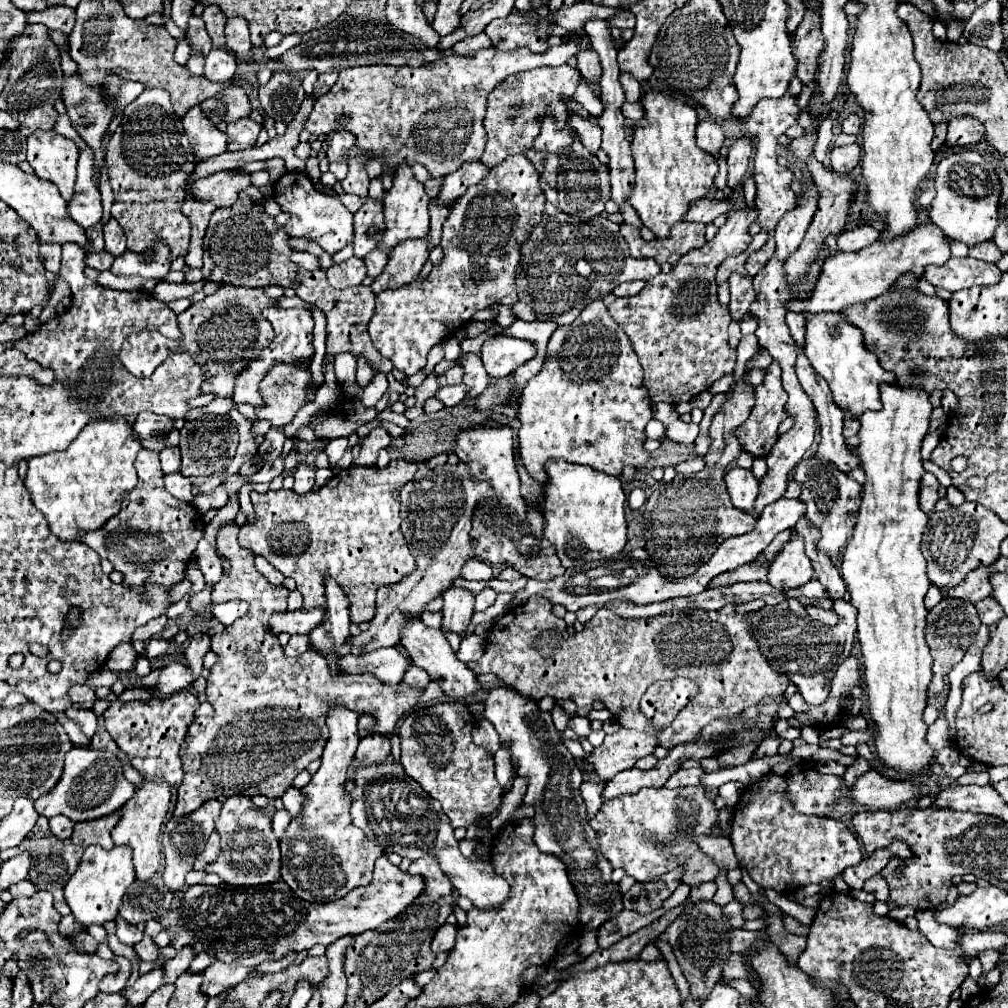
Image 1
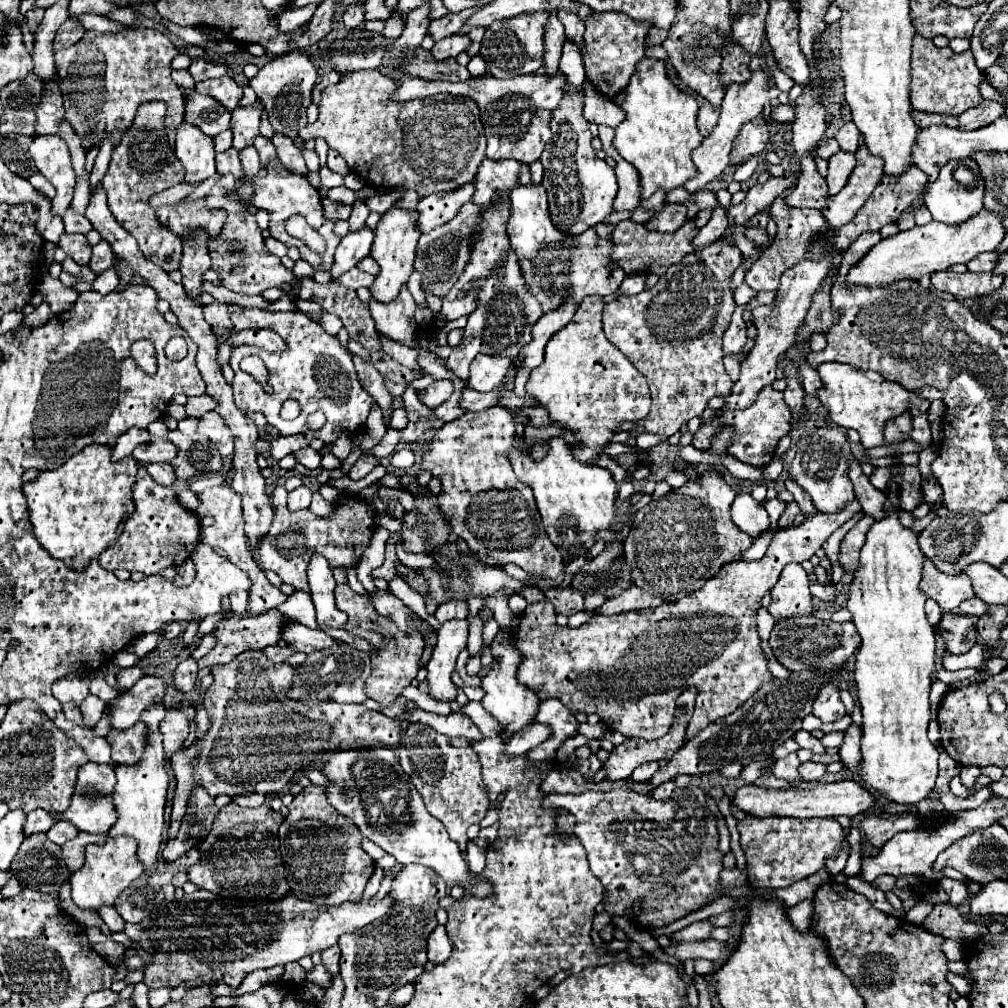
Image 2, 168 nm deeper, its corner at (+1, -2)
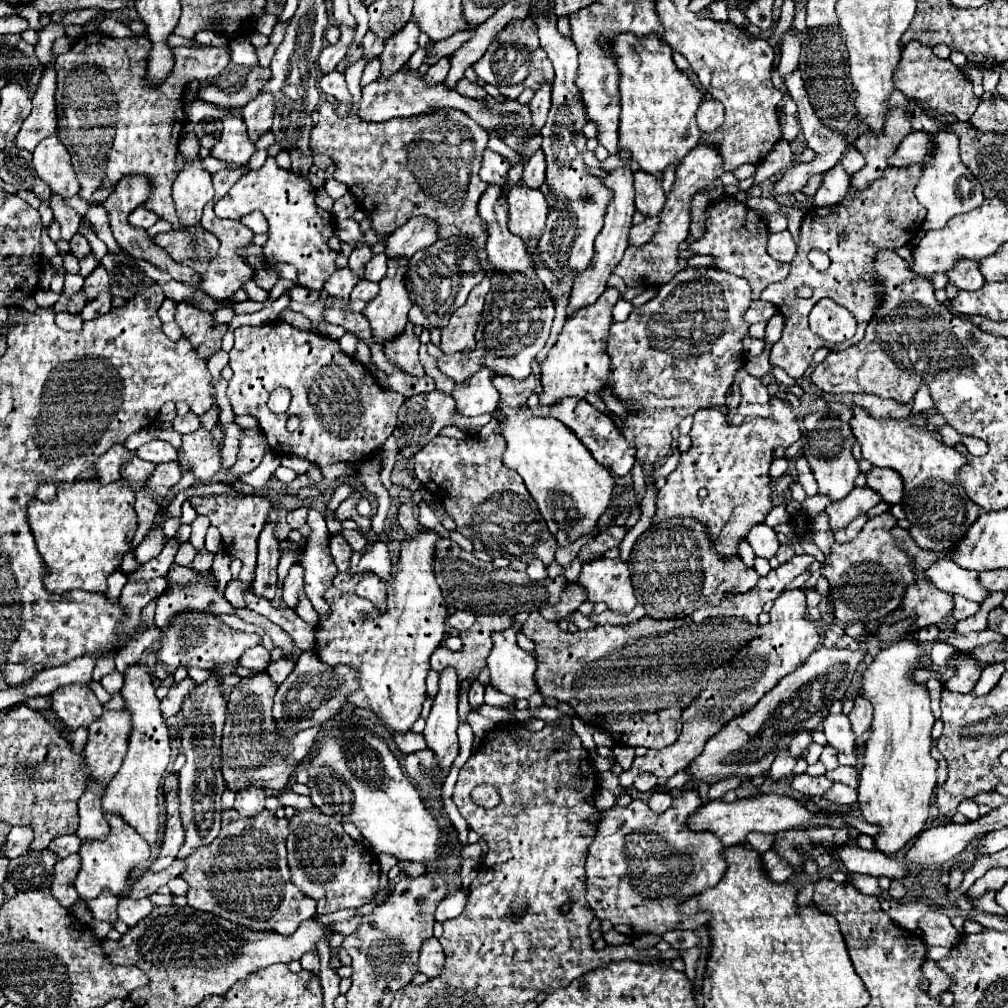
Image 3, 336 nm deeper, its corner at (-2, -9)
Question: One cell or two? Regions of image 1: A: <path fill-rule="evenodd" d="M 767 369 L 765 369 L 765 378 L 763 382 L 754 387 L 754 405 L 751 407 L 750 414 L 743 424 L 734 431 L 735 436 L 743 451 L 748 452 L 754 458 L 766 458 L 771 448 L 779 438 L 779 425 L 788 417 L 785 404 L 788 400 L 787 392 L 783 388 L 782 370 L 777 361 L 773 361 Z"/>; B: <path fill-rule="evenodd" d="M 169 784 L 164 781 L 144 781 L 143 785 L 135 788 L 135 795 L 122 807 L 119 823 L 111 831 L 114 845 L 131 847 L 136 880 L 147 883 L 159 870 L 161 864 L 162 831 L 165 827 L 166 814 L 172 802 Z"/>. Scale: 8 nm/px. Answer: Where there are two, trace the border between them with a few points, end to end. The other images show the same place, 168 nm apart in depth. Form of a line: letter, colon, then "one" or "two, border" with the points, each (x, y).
A: one
B: one

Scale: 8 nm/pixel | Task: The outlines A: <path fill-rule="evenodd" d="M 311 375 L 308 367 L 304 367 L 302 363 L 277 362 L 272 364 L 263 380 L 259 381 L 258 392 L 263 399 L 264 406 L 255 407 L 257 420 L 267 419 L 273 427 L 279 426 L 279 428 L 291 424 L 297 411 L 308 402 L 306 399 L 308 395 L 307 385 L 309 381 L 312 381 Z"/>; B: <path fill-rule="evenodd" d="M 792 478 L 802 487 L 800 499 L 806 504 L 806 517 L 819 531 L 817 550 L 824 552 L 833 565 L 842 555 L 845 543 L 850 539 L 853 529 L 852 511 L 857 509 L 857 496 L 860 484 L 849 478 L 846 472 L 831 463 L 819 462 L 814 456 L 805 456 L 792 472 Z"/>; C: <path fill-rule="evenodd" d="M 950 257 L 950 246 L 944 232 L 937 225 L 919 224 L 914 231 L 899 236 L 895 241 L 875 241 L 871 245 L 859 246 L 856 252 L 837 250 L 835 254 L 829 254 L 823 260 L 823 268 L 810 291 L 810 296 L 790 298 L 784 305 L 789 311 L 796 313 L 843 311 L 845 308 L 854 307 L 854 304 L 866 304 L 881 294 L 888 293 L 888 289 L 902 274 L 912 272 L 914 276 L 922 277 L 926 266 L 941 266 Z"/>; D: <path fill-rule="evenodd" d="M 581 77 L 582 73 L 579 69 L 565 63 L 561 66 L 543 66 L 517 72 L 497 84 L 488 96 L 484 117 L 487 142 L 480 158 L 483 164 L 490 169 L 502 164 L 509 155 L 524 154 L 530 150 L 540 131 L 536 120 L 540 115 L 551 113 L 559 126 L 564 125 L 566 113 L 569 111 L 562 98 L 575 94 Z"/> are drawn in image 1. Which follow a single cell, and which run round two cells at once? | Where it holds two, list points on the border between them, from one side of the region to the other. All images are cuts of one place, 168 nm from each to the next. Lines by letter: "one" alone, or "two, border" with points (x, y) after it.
A: one
B: one
C: one
D: one

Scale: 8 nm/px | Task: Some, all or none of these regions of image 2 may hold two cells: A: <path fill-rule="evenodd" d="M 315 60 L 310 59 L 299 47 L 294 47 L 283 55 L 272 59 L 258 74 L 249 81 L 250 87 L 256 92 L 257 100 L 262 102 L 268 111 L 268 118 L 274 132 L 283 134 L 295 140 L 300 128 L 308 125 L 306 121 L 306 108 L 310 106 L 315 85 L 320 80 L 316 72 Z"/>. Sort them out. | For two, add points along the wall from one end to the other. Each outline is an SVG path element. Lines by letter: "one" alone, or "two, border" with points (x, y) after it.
A: one

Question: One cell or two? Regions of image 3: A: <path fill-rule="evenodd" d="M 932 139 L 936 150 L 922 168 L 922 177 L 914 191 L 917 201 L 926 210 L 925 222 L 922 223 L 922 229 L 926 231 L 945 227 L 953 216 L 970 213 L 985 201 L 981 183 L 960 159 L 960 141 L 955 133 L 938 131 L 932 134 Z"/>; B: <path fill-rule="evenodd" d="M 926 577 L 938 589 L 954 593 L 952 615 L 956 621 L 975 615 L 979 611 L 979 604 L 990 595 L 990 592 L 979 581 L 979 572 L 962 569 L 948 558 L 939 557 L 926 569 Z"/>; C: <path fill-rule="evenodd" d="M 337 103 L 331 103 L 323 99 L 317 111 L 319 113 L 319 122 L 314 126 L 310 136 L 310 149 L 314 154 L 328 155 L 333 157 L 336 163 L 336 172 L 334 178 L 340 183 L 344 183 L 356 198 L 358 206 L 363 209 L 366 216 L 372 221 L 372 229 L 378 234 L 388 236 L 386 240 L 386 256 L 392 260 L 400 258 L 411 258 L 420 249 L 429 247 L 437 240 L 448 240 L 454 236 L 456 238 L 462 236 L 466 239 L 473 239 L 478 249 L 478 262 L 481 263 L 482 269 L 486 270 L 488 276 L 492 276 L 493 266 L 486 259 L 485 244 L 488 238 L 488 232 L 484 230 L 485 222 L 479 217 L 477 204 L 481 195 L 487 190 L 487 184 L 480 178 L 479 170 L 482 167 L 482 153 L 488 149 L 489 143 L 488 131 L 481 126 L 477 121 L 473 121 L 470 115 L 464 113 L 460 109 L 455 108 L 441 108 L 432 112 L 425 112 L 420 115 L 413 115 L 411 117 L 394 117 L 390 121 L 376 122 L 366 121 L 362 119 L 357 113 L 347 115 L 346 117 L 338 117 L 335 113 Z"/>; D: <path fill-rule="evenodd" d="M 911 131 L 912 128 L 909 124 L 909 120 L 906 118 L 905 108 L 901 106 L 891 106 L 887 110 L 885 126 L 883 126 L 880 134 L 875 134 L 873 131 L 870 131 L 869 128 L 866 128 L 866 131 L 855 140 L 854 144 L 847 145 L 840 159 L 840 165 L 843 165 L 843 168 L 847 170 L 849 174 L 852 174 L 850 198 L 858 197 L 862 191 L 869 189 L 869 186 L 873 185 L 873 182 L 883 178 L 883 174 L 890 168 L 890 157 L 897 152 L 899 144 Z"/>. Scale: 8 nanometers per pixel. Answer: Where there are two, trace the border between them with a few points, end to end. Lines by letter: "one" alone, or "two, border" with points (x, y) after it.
A: one
B: two, border (954, 596), (961, 595), (978, 604)
C: two, border (388, 236), (409, 218), (416, 215), (426, 215), (437, 225), (437, 235), (440, 239)
D: two, border (854, 144), (865, 161), (864, 165), (852, 174)

